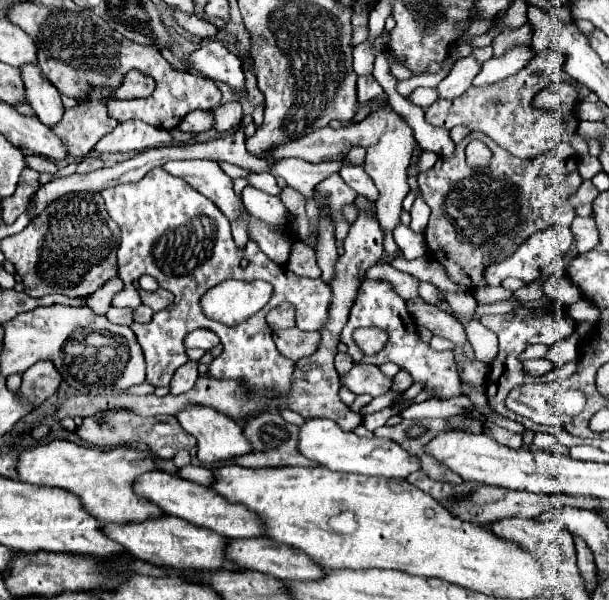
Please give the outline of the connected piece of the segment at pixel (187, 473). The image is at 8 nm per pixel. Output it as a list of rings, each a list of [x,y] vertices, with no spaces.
[[[189,464],[189,466],[181,468],[179,474],[181,474],[181,478],[193,480],[193,482],[197,482],[201,486],[213,486],[213,482],[215,482],[215,474],[205,466],[191,466]]]

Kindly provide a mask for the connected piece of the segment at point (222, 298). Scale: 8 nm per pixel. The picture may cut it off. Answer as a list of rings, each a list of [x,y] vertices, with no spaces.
[[[227,280],[205,294],[201,308],[213,320],[235,324],[261,310],[269,302],[271,294],[273,286],[265,284],[263,280],[255,280],[251,284]]]

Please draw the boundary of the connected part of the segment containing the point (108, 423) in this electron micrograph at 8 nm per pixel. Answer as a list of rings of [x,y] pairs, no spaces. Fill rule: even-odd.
[[[105,410],[105,414],[93,414],[93,418],[85,418],[83,426],[77,428],[77,436],[89,446],[97,448],[115,448],[127,442],[145,442],[159,458],[173,458],[179,450],[191,450],[195,446],[195,438],[179,426],[177,418],[151,416],[145,422],[143,416],[125,414],[125,410]]]

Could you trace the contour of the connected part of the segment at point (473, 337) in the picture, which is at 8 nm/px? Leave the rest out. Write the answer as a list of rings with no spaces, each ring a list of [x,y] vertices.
[[[477,320],[469,322],[465,332],[467,332],[467,338],[469,338],[473,350],[475,350],[477,360],[483,362],[485,366],[489,366],[493,362],[493,358],[497,356],[497,346],[499,346],[497,336]]]

